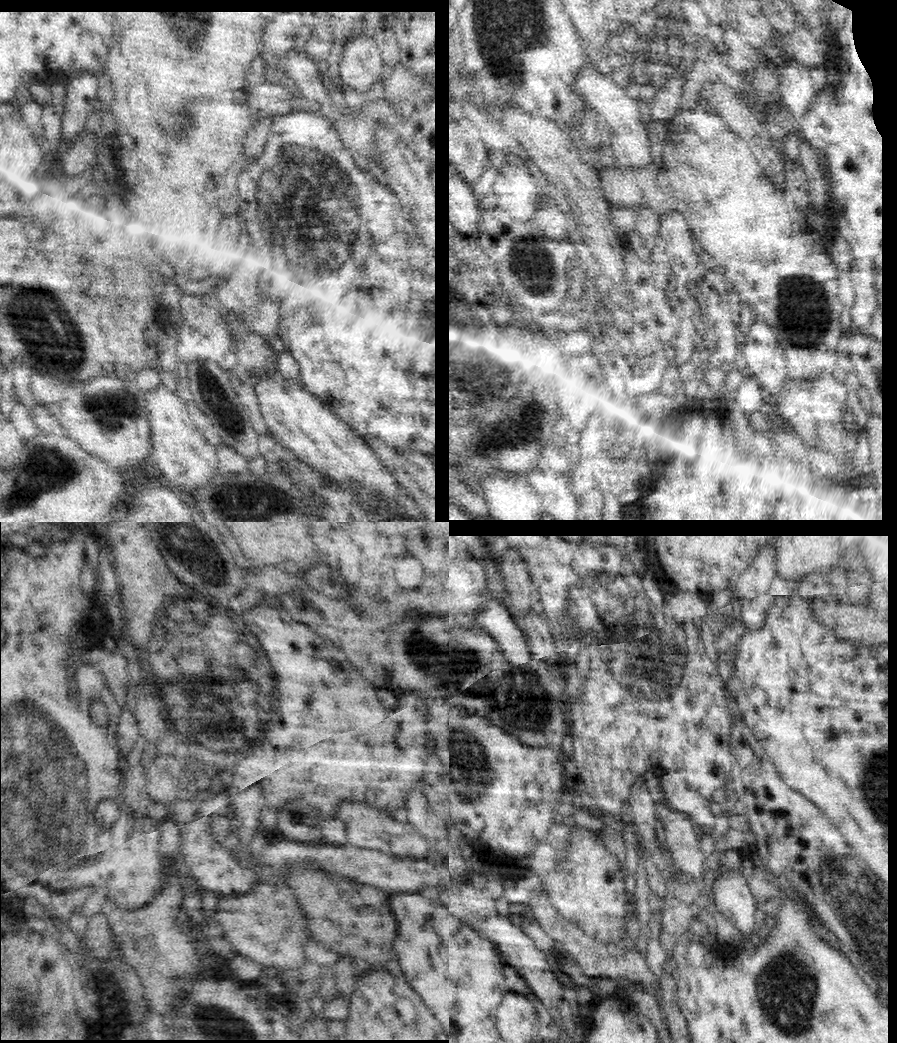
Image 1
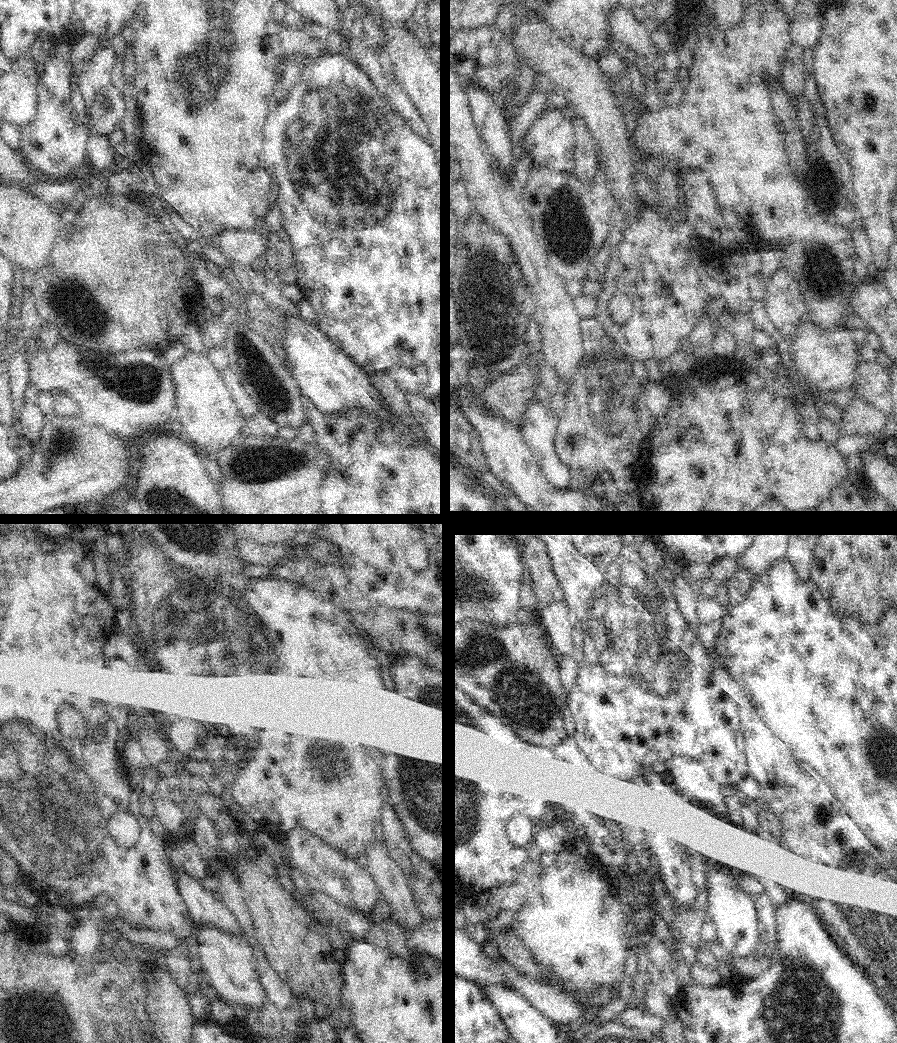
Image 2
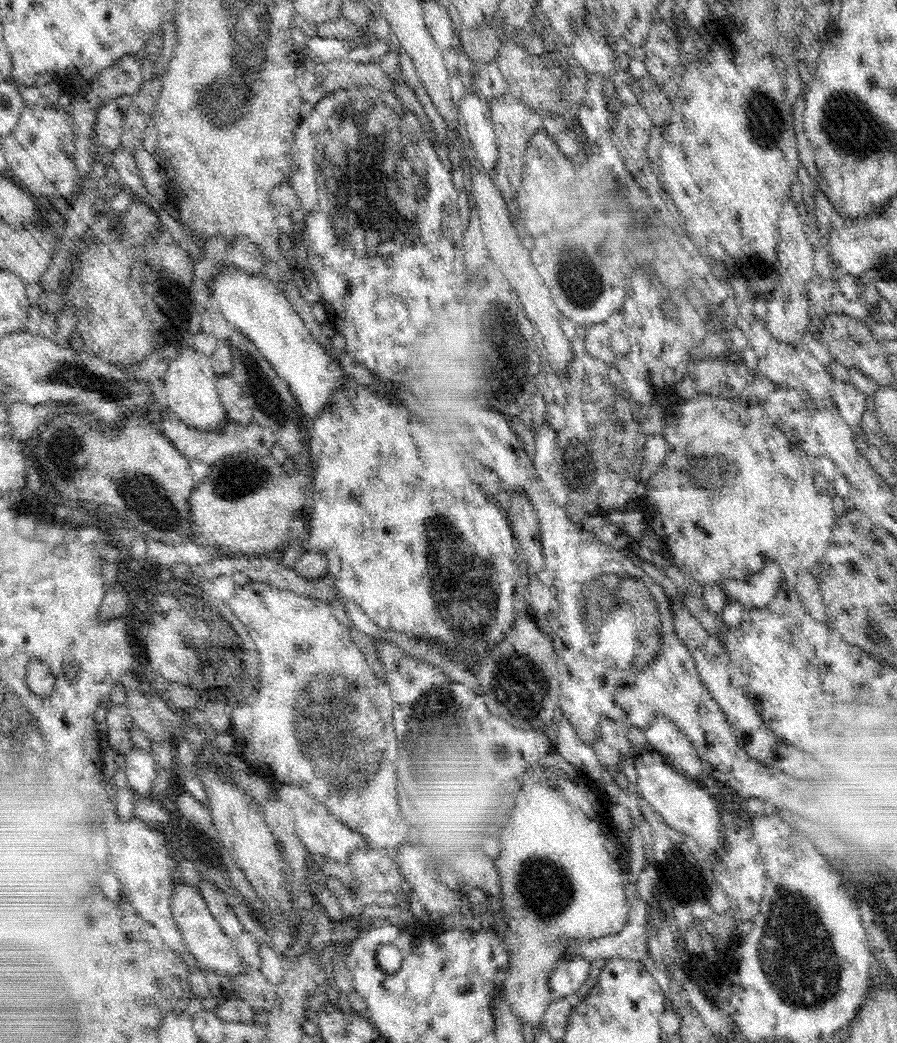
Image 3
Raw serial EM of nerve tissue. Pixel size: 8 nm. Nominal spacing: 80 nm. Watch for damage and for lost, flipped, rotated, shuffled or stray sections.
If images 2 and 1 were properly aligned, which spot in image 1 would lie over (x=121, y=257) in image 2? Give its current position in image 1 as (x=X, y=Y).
(x=87, y=278)

